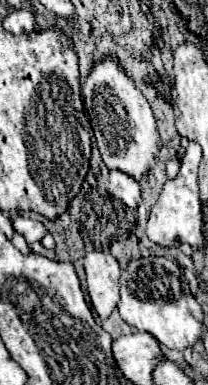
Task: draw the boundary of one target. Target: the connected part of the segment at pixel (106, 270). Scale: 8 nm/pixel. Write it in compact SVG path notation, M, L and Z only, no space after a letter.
M92 251L86 253L84 257L84 269L86 269L86 289L92 307L104 321L110 317L119 301L120 265L112 255Z

